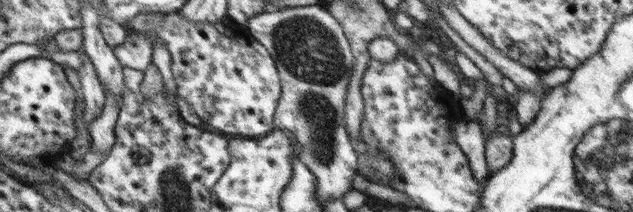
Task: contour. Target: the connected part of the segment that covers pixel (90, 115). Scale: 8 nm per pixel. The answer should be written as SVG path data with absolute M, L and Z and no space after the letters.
M87 55L84 56L84 62L82 62L78 74L82 85L82 95L84 95L84 107L86 108L83 121L88 128L89 124L92 124L104 110L105 93L95 67Z

